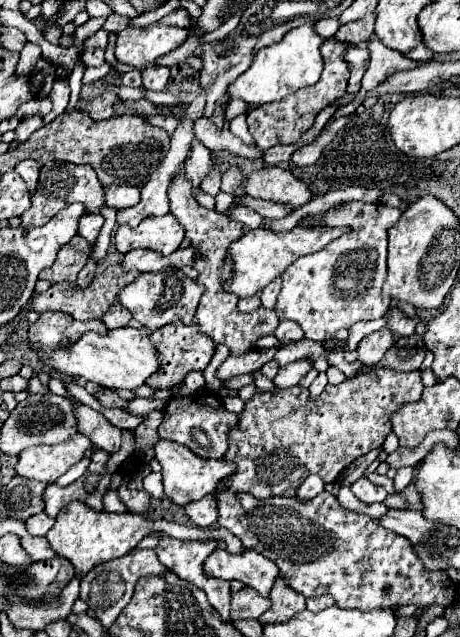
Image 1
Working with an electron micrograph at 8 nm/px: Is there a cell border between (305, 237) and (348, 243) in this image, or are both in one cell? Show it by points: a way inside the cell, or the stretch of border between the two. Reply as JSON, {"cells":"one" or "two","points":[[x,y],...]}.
{"cells":"two","points":[[285,271],[296,260],[319,252],[332,240],[339,238],[343,233],[349,231],[347,227],[305,228],[300,225]]}

